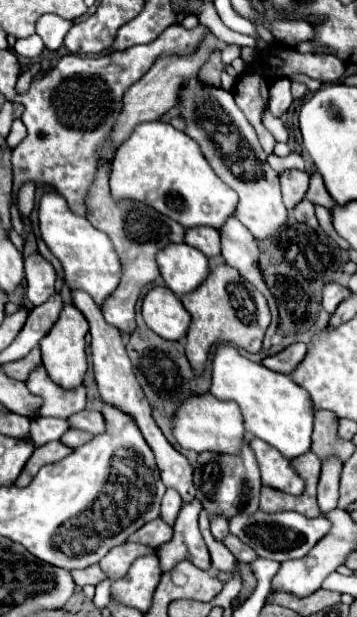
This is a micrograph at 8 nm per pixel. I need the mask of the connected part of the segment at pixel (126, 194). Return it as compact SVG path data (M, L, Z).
M160 120L138 124L130 138L120 144L112 162L110 190L114 198L144 202L160 214L174 218L184 228L220 228L226 218L234 214L238 200L236 192L212 172L198 144L184 132Z

